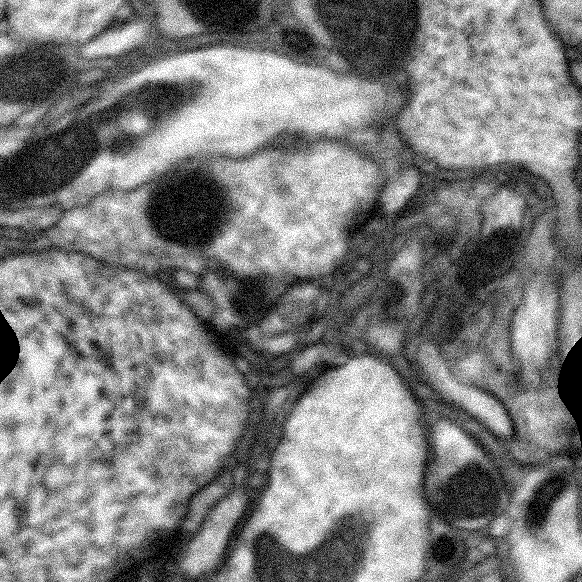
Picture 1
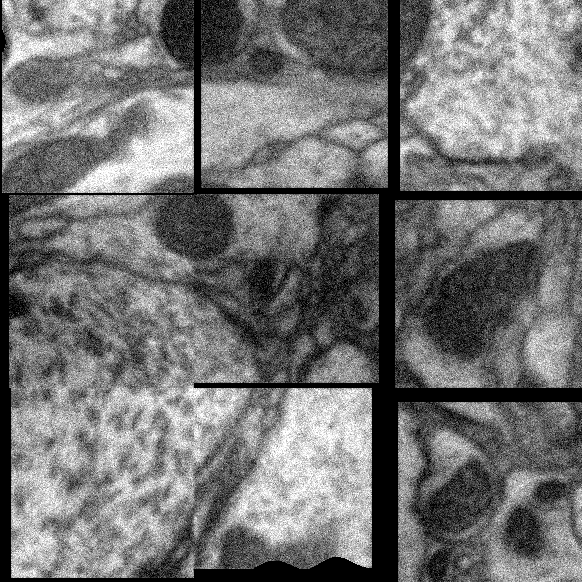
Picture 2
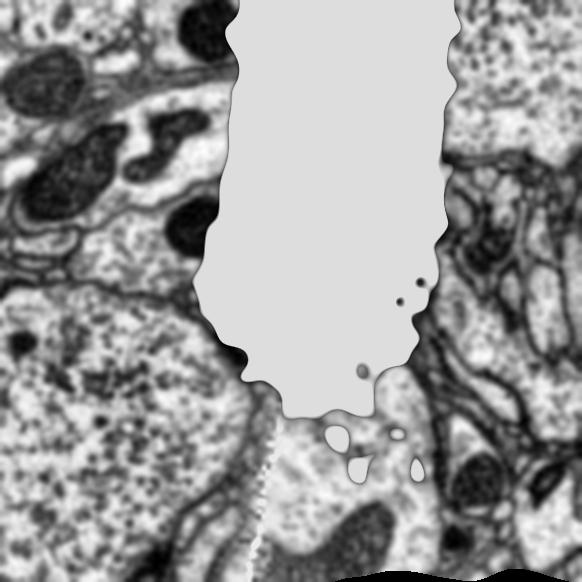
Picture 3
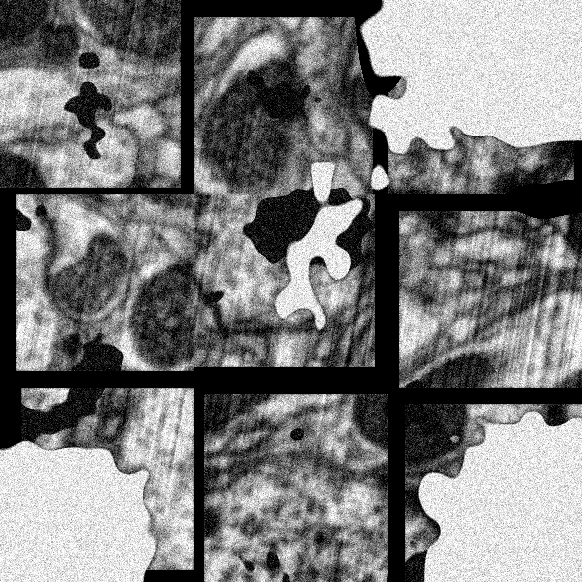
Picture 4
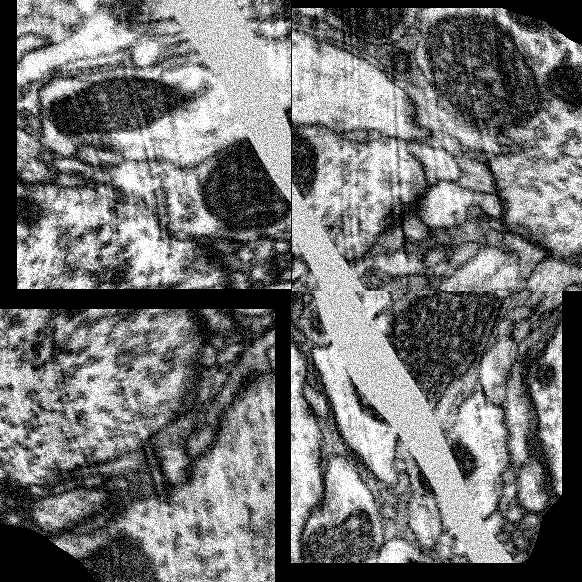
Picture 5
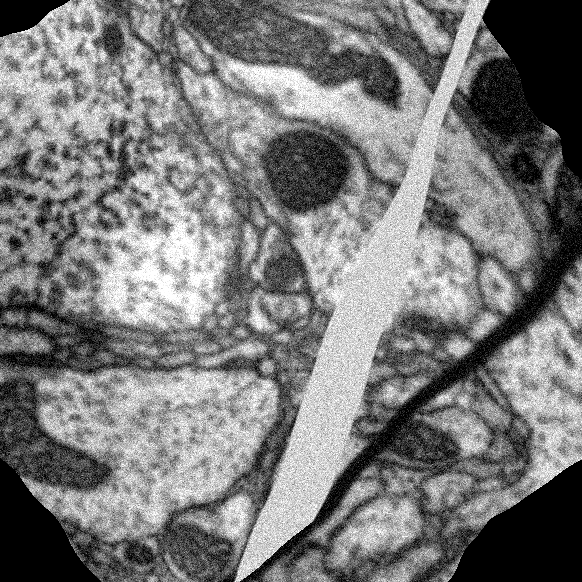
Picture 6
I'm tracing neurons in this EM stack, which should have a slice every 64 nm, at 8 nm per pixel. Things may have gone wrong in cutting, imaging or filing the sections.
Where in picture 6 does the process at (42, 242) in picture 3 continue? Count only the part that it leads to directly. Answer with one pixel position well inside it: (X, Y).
(189, 50)

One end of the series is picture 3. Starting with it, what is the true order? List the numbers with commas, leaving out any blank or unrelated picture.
3, 1, 6, 2, 5, 4

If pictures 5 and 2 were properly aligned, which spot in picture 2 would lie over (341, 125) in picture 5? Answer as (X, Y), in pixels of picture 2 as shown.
(239, 155)

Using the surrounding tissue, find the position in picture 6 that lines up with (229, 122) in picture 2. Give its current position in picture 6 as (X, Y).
(443, 161)

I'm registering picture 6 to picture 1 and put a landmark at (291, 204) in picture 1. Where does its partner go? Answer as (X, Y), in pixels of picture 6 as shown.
(357, 237)

